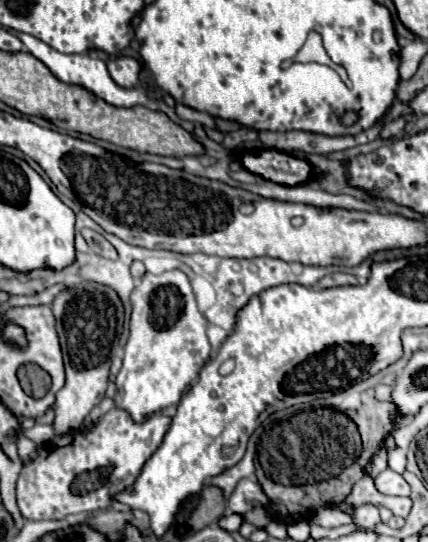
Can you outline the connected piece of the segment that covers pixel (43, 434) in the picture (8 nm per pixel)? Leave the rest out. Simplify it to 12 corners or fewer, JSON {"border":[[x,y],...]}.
{"border":[[34,424],[24,432],[36,444],[52,440],[52,426]]}

